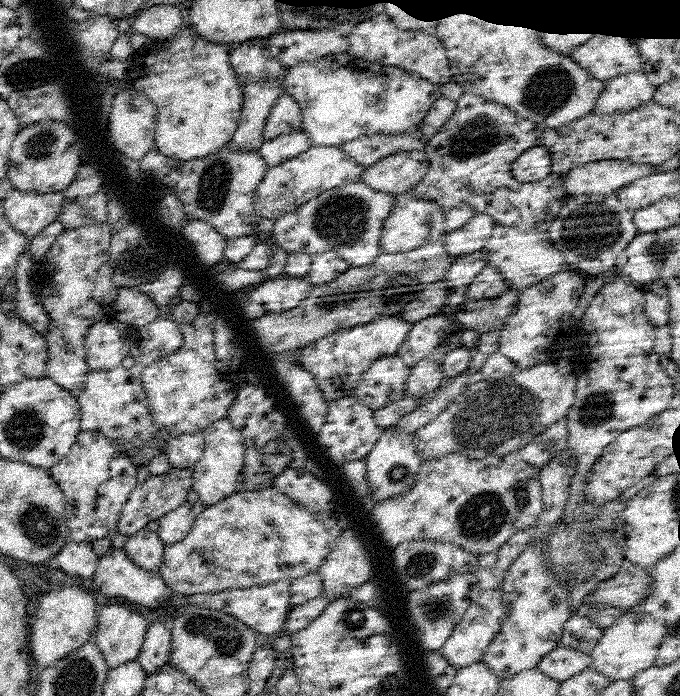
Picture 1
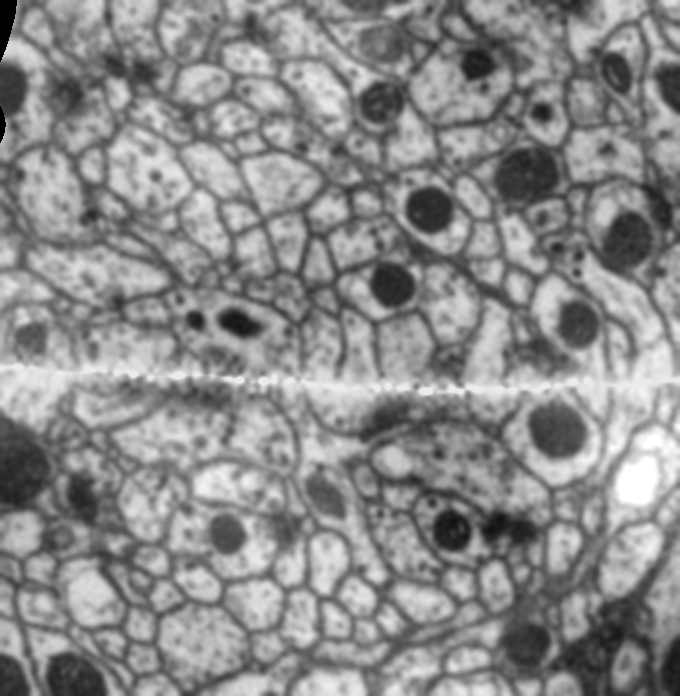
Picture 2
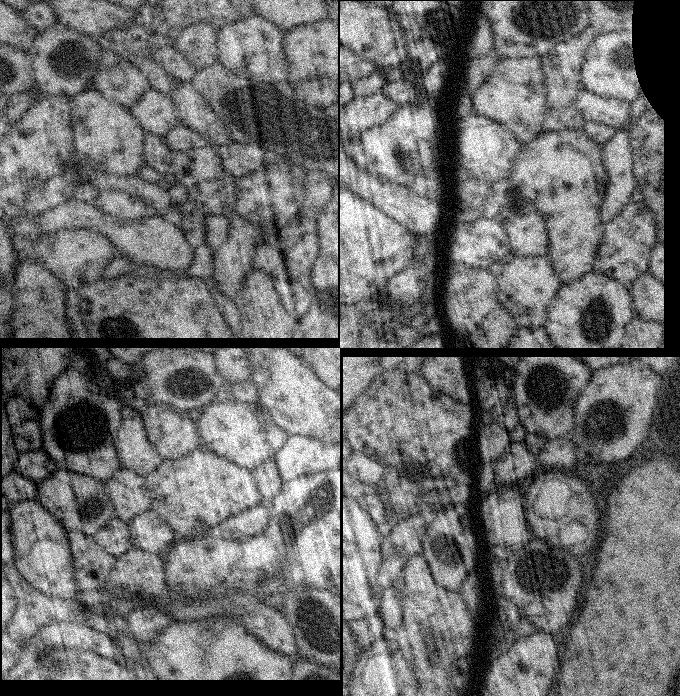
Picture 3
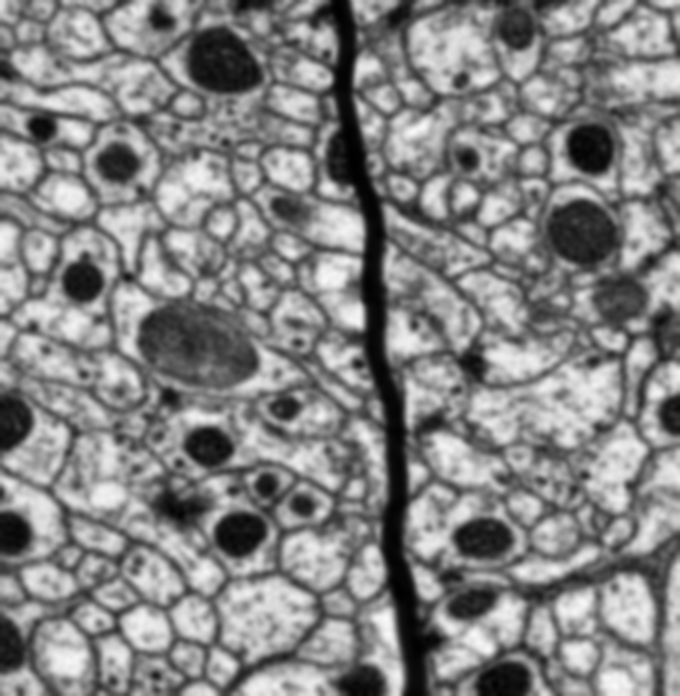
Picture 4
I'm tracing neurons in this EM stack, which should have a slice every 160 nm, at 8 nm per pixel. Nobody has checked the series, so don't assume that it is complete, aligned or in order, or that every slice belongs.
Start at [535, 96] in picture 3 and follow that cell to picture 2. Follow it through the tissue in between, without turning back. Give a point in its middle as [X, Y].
[593, 155]

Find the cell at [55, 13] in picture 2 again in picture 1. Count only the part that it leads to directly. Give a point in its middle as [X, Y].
[624, 93]

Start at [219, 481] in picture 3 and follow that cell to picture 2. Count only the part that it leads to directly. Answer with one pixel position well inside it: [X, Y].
[201, 644]

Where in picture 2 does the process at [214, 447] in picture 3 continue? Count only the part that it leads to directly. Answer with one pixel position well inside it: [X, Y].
[258, 605]

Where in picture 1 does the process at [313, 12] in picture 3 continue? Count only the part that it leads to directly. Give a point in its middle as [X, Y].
[397, 174]

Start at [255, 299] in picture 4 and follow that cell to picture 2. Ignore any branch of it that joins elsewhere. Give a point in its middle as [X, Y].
[252, 259]

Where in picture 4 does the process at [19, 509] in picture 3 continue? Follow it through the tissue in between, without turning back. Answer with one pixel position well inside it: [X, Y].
[115, 656]

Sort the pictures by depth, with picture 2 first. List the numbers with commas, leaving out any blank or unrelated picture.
2, 4, 1, 3

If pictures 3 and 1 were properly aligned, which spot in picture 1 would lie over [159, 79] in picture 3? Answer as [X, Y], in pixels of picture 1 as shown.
[499, 249]

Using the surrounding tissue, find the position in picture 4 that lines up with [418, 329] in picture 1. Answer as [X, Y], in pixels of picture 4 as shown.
[270, 259]

